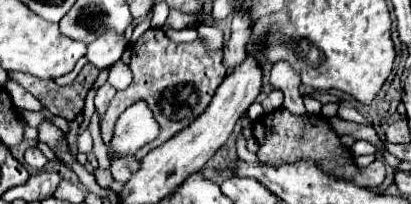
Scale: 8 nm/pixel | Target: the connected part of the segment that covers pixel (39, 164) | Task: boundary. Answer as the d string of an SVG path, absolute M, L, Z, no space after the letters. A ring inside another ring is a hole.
M29 147L29 149L25 151L25 161L27 161L27 165L33 167L33 169L43 169L45 163L47 163L47 157L45 157L37 147Z

